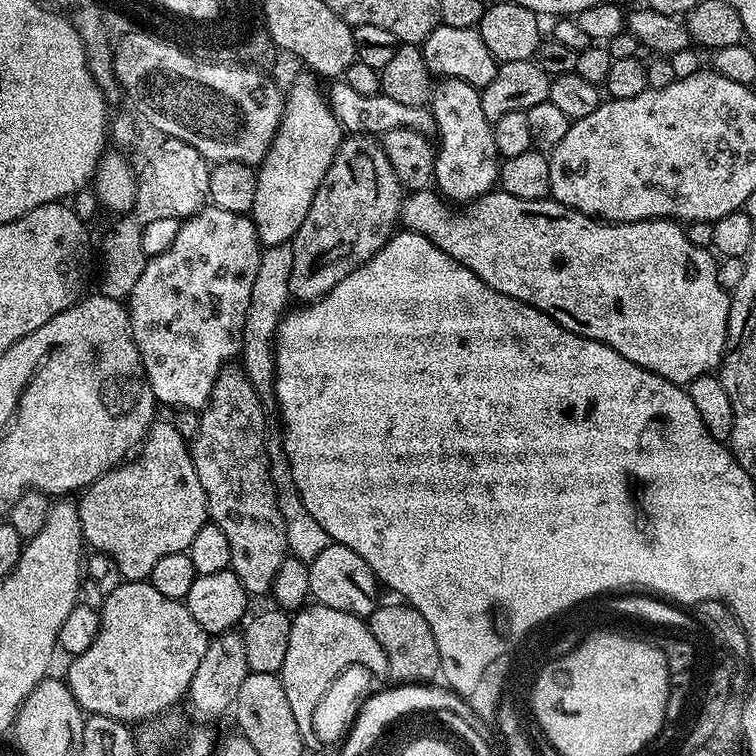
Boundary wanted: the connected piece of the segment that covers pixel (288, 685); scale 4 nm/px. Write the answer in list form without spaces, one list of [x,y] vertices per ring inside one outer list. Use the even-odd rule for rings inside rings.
[[[312,602],[292,616],[290,642],[286,645],[286,662],[282,662],[278,673],[290,701],[290,710],[298,722],[298,734],[302,734],[305,749],[321,747],[318,734],[314,734],[314,710],[322,702],[322,694],[346,670],[346,666],[366,666],[373,678],[388,675],[386,653],[378,646],[378,638],[370,634],[367,623],[354,614],[342,614],[342,610],[330,610],[330,606]]]

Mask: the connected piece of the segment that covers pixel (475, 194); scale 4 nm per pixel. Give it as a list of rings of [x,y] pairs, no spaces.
[[[441,79],[435,85],[432,93],[430,109],[435,120],[435,129],[438,131],[438,135],[440,134],[440,144],[438,140],[436,154],[435,191],[448,202],[455,202],[454,200],[473,202],[479,199],[480,196],[486,195],[487,192],[493,191],[500,179],[502,160],[494,146],[493,121],[488,120],[486,113],[482,111],[480,89],[470,86],[470,82]]]

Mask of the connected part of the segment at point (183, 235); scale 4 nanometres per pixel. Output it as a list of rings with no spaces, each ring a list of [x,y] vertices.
[[[207,206],[201,209],[195,216],[189,216],[179,225],[176,237],[168,244],[165,252],[154,255],[147,261],[142,276],[135,282],[133,292],[126,299],[128,317],[130,318],[130,330],[134,338],[134,346],[138,346],[138,354],[142,358],[142,366],[146,378],[150,382],[150,390],[154,398],[161,405],[173,404],[173,409],[190,408],[193,410],[203,409],[207,404],[210,394],[214,390],[214,382],[218,374],[225,366],[231,365],[239,357],[242,346],[242,326],[246,326],[246,310],[250,310],[250,290],[254,290],[254,278],[258,274],[258,262],[262,245],[260,235],[256,232],[256,225],[251,219],[242,213],[230,213],[228,210],[218,210],[214,206]]]

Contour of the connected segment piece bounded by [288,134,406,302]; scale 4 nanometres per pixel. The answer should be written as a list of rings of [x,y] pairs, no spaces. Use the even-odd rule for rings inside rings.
[[[345,135],[340,141],[334,162],[330,162],[330,170],[326,170],[326,178],[318,186],[314,194],[314,202],[310,202],[310,210],[306,210],[306,222],[296,232],[290,242],[294,250],[294,271],[290,274],[288,291],[296,302],[321,300],[346,274],[358,270],[382,246],[392,239],[398,228],[400,208],[406,199],[406,189],[400,183],[398,174],[394,174],[394,166],[390,166],[390,158],[384,153],[384,145],[375,135]]]

